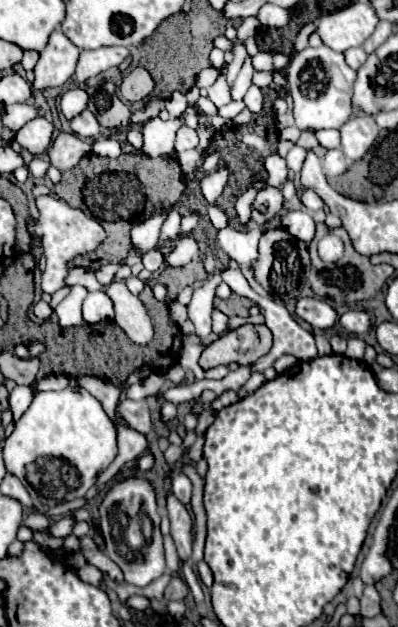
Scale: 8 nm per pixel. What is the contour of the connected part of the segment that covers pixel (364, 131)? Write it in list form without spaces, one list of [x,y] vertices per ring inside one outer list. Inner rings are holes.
[[[358,115],[348,119],[342,127],[342,151],[348,159],[358,161],[378,139],[378,127],[372,115]]]

